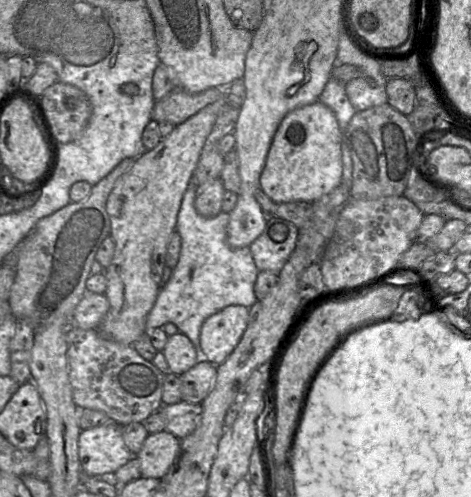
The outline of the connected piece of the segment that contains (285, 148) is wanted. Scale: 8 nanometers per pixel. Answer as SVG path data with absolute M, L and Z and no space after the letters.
M320 101L289 112L280 123L260 176L260 187L275 203L314 202L342 183L341 130L335 113Z

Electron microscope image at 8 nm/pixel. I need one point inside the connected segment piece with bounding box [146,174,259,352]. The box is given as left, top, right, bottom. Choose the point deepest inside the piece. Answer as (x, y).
(210, 275)

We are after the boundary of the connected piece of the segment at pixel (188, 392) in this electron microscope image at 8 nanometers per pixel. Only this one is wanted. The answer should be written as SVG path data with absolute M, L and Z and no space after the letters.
M200 358L187 372L178 375L181 380L181 400L201 404L213 388L217 366Z

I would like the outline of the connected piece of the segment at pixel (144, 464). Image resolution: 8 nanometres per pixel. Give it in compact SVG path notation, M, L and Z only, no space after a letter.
M167 430L148 434L140 451L141 476L162 479L180 452L180 439Z

